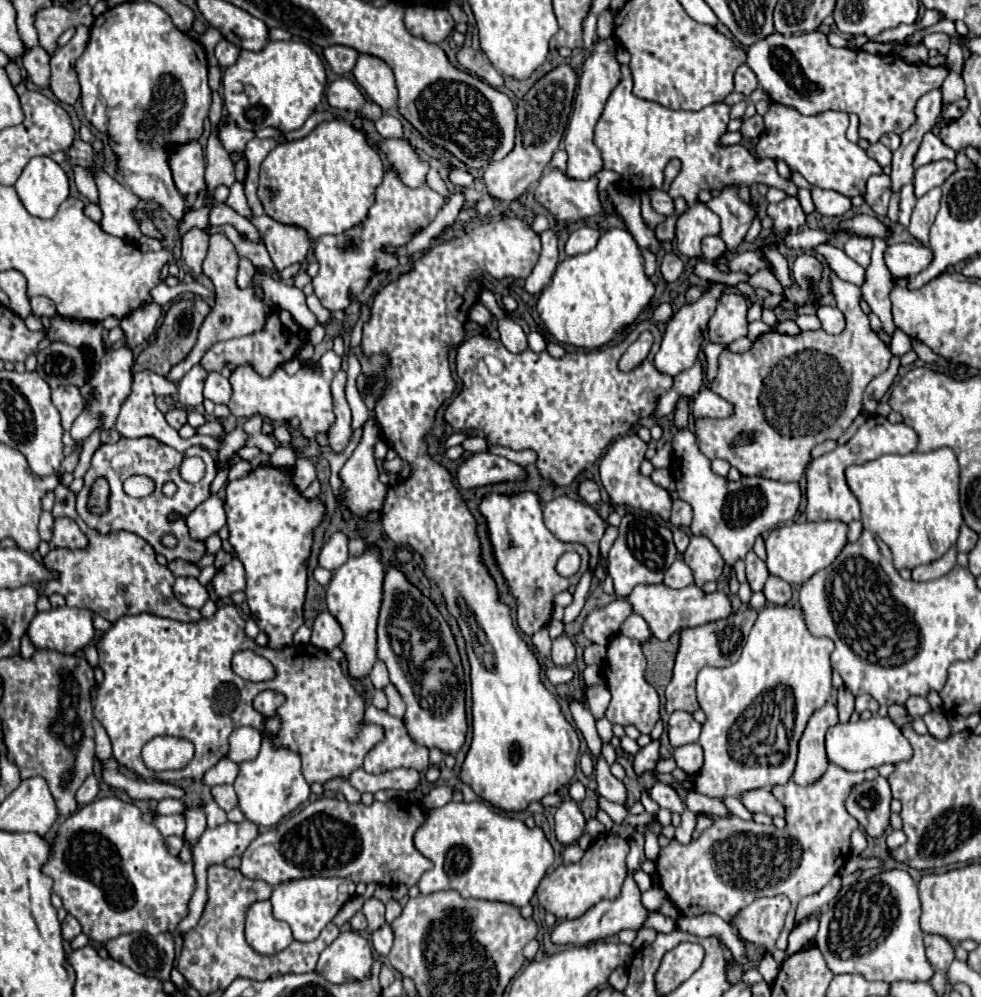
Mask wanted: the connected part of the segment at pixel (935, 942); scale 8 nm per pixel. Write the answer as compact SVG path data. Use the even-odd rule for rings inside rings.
M926 934L924 938L926 944L926 956L930 964L938 970L948 970L950 964L954 962L954 946L948 938L936 936L936 934Z

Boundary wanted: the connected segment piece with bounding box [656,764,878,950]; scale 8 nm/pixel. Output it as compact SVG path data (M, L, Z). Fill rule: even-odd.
M828 764L822 778L810 786L798 786L792 780L782 786L772 786L774 798L786 810L786 826L782 830L740 820L734 814L726 818L708 814L712 826L706 828L700 838L688 844L670 840L666 848L660 848L656 870L662 888L666 888L668 898L682 916L712 912L726 920L756 898L786 894L792 902L792 912L788 914L786 930L782 930L776 940L776 946L786 950L786 938L794 928L790 922L794 922L800 898L820 892L832 876L844 868L850 856L850 834L858 828L858 822L844 808L846 792L850 792L852 784L872 780L874 776L878 776L876 770L848 772L836 764Z

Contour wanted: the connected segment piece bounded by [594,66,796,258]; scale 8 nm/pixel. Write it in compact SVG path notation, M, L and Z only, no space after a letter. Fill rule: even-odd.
M622 66L622 80L620 84L612 90L604 114L596 124L594 130L594 144L598 146L598 150L602 152L602 160L604 160L604 168L614 170L620 174L620 190L624 192L646 192L650 188L660 189L664 182L664 168L672 158L678 158L682 162L682 168L678 172L678 178L674 178L672 186L668 193L673 199L678 197L686 200L686 210L678 216L678 224L676 224L676 242L678 242L678 250L680 254L688 256L688 258L700 258L700 240L708 234L718 234L720 228L720 220L714 212L710 212L710 208L706 204L702 204L698 200L698 192L700 190L722 190L722 188L730 188L736 186L740 200L750 202L750 186L752 184L766 184L766 186L774 186L784 190L790 196L796 196L796 186L790 180L780 178L780 174L776 172L776 164L774 160L760 160L756 156L752 156L744 146L734 144L734 146L722 146L720 144L720 136L726 134L726 126L730 122L730 108L724 102L716 102L712 106L702 108L700 112L676 112L676 110L668 110L656 102L648 102L642 98L636 98L632 94L632 72L630 66Z

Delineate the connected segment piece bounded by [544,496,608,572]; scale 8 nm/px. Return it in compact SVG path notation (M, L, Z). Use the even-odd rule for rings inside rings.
M558 496L544 506L544 522L548 530L562 542L580 542L590 552L588 570L598 566L598 542L608 528L608 522L600 514L580 500Z

